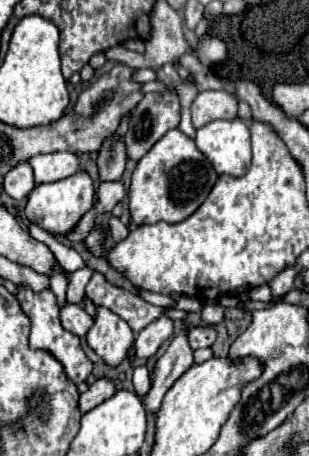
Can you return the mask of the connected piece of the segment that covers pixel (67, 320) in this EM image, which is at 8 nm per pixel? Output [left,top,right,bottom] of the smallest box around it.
[59,303,93,337]

